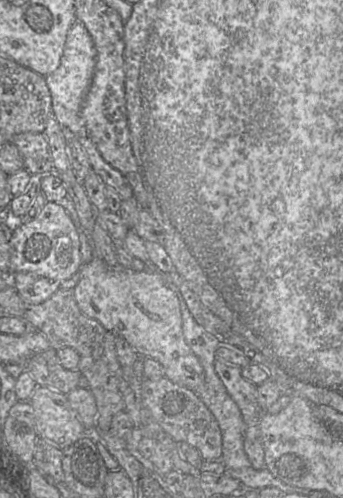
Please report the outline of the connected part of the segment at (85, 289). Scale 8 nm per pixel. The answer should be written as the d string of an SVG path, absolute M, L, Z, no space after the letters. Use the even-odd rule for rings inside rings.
M95 257L84 263L78 274L79 280L73 290L84 315L124 338L139 354L160 362L165 378L194 392L197 387L205 387L204 368L184 336L181 296L168 274L154 269L111 269Z

